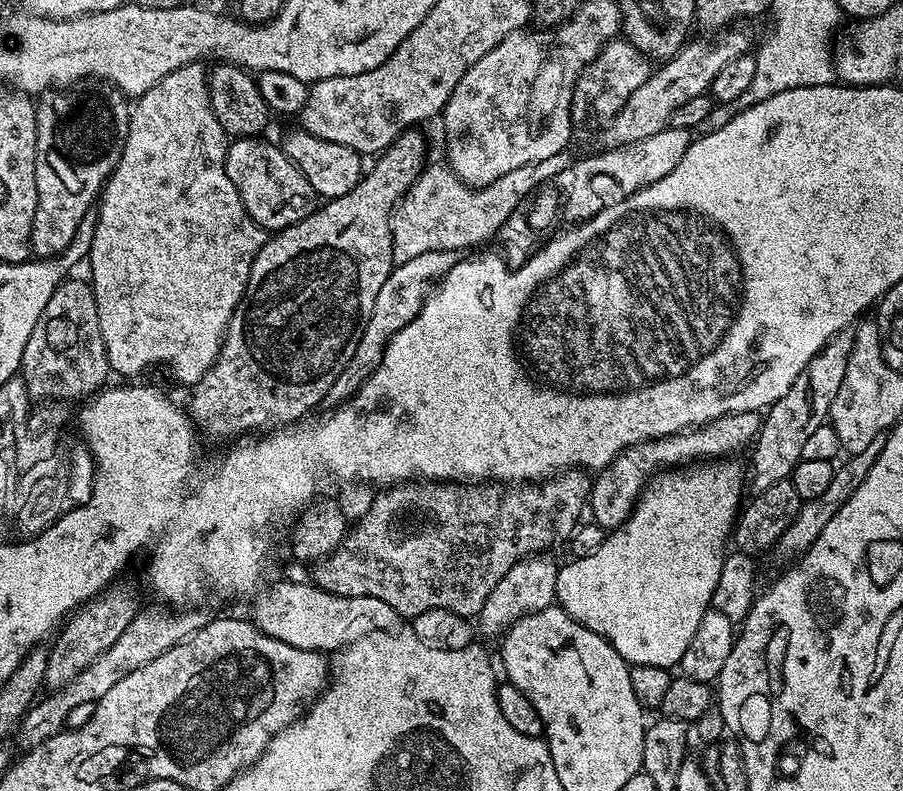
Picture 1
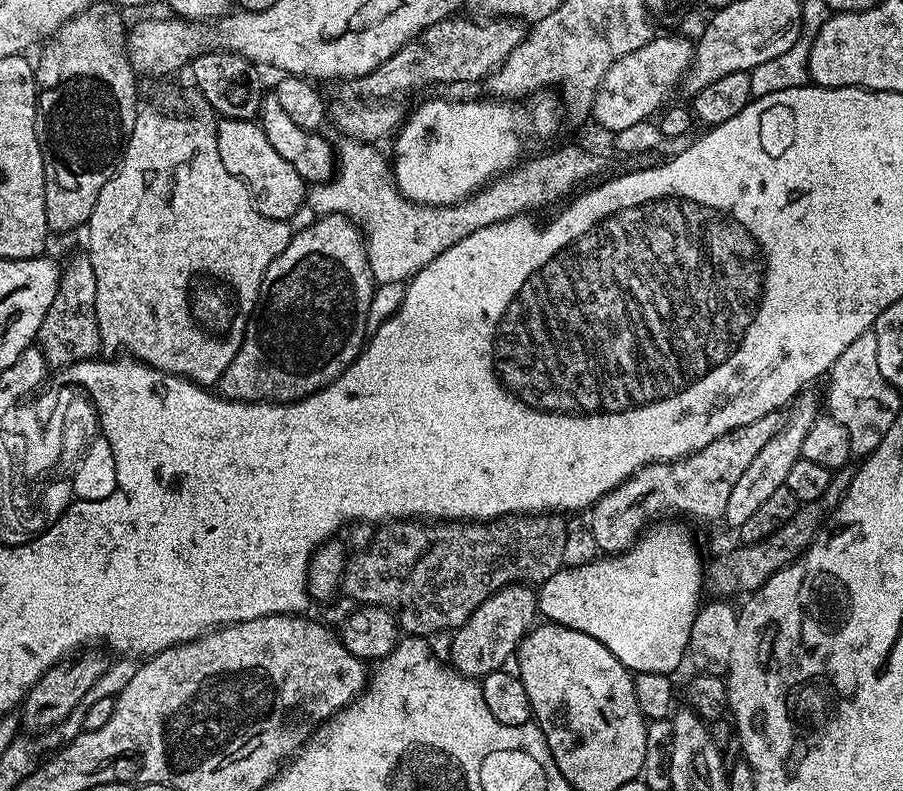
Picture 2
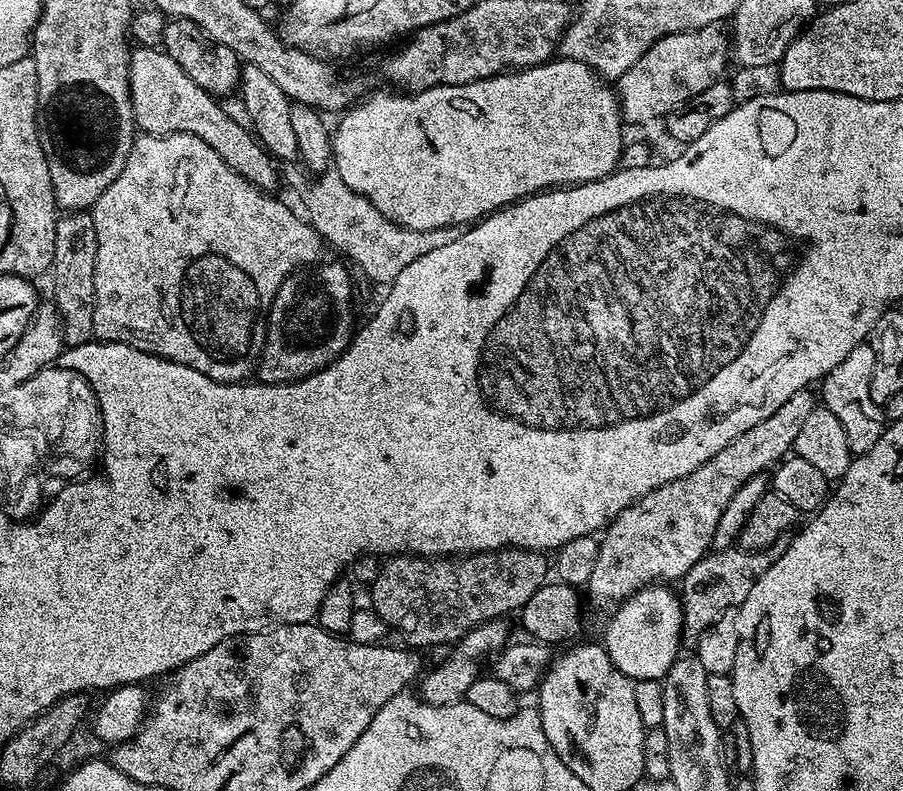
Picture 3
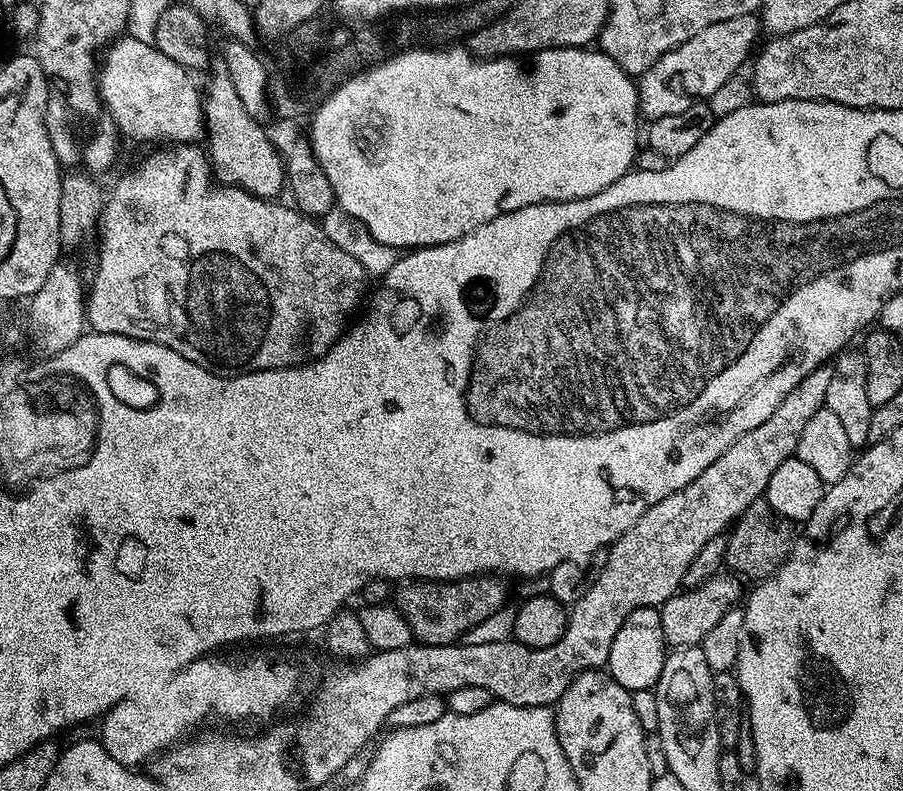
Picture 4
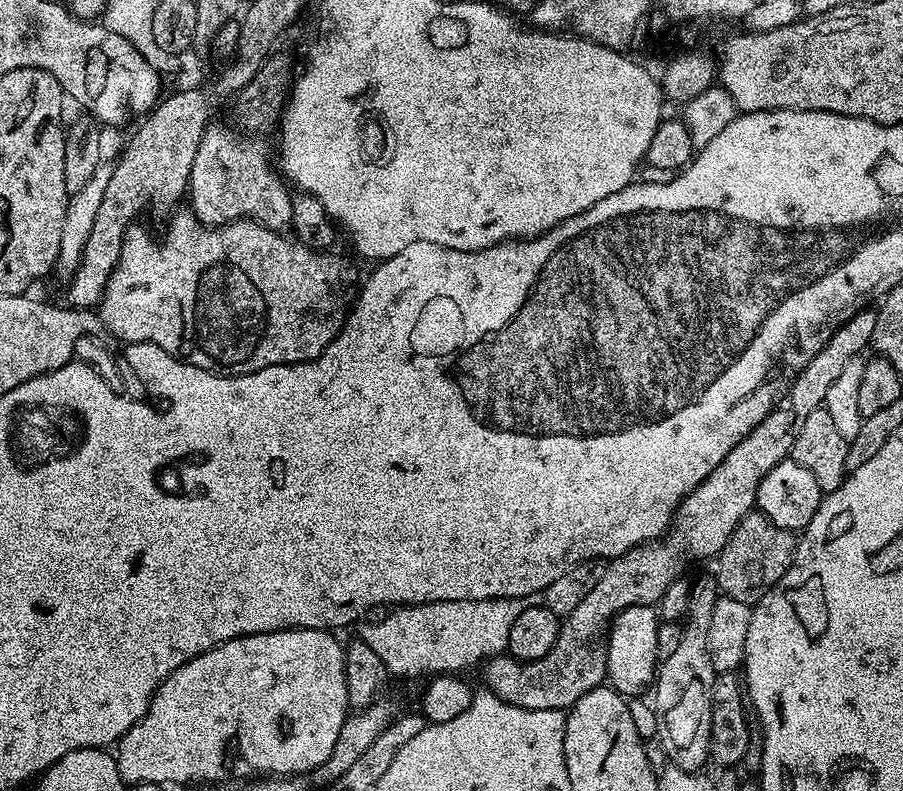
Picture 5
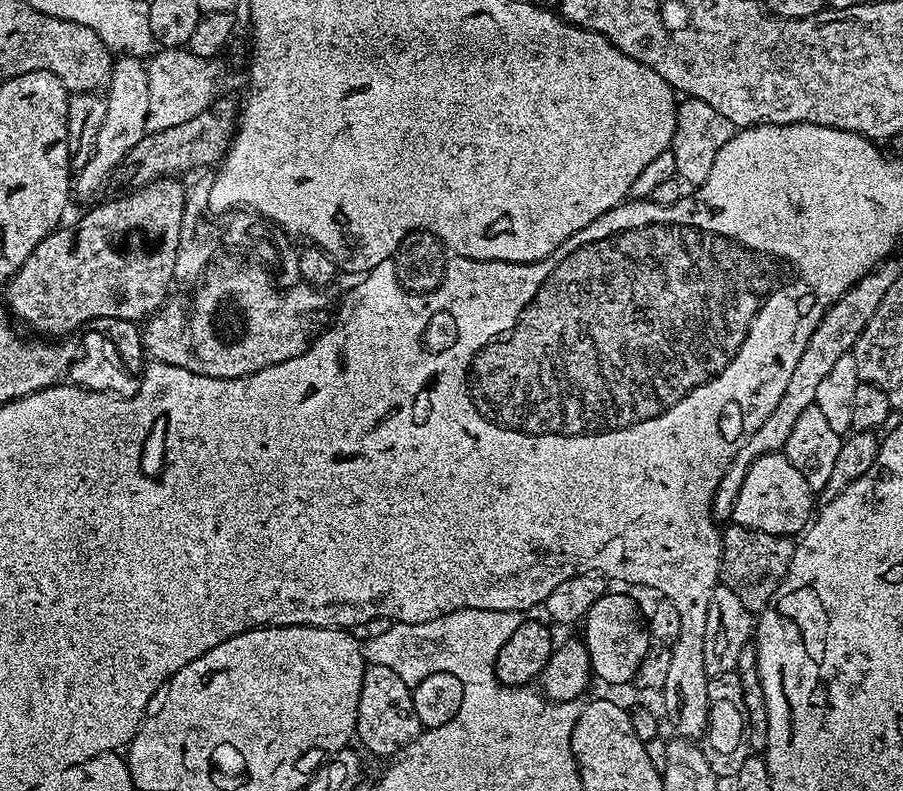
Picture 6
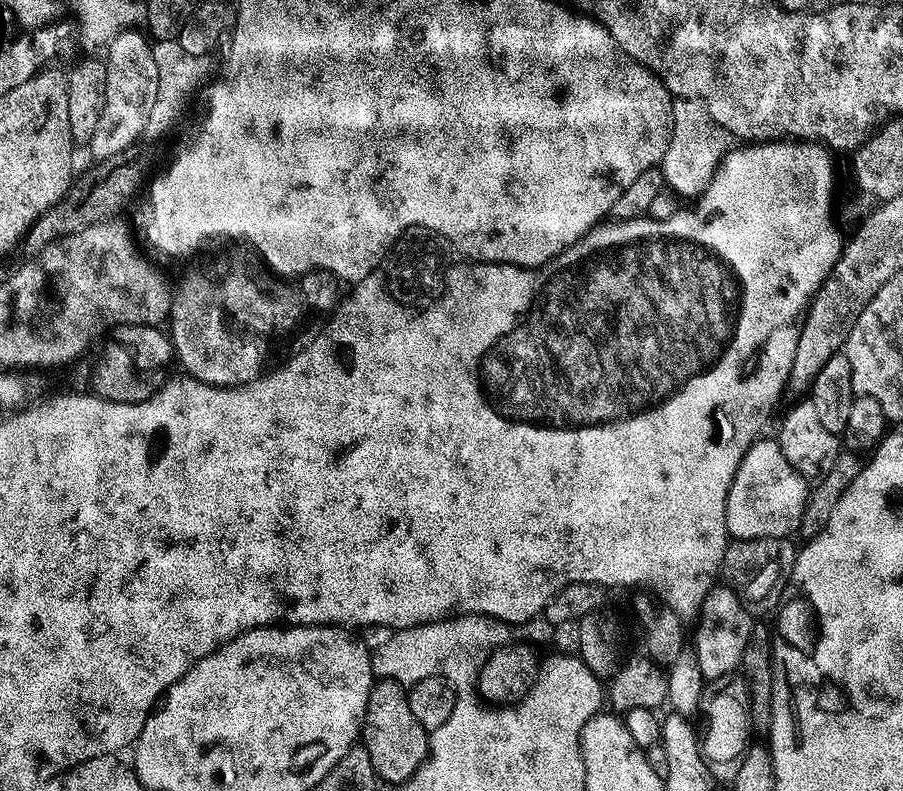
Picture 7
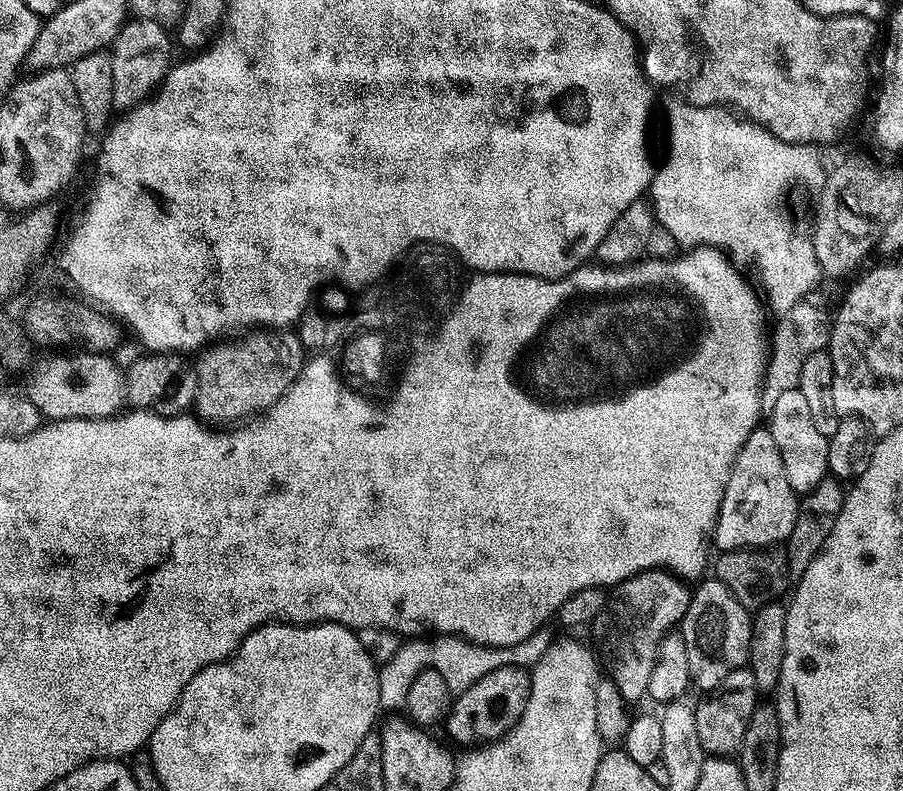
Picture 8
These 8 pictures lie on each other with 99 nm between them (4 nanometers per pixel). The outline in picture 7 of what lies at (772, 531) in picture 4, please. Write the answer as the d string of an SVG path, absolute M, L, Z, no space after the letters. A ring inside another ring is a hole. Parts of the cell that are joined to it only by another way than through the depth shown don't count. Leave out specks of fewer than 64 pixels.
M758 538L757 540L732 540L720 567L723 583L744 603L749 614L768 612L785 599L788 580L792 577L794 559L793 541L788 538Z

